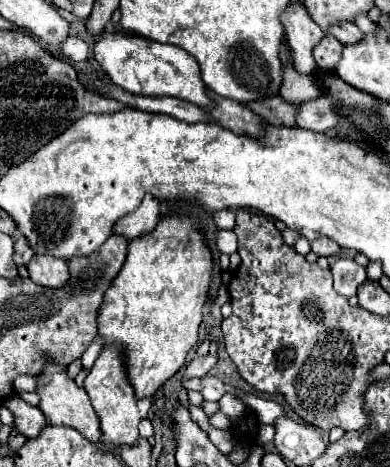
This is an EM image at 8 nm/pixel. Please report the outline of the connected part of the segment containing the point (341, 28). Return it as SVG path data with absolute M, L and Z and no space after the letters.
M344 22L344 24L332 26L330 34L336 36L342 44L358 44L364 38L364 34L360 32L360 28L356 24L352 24L352 22Z

